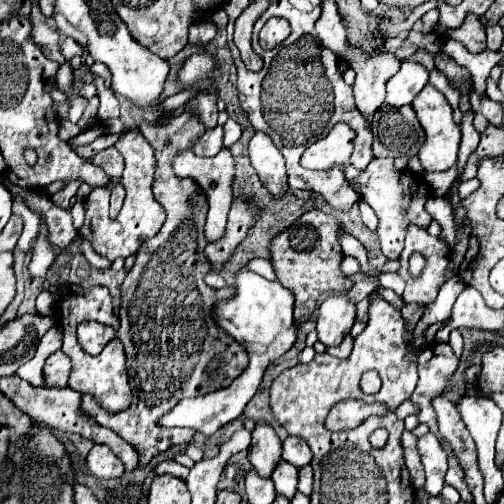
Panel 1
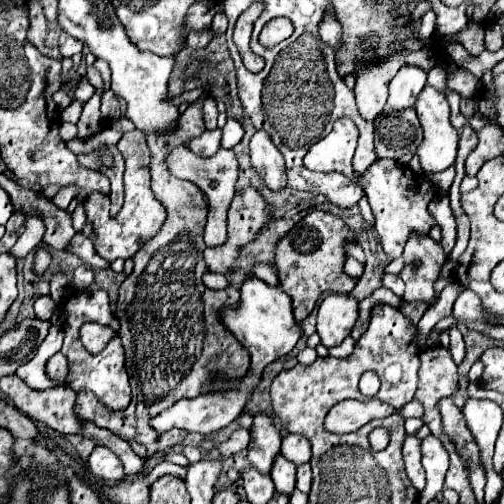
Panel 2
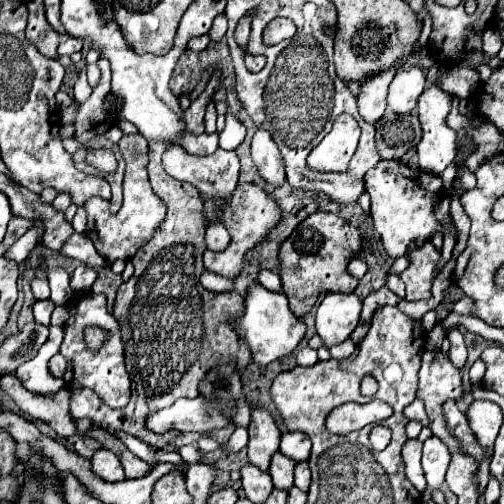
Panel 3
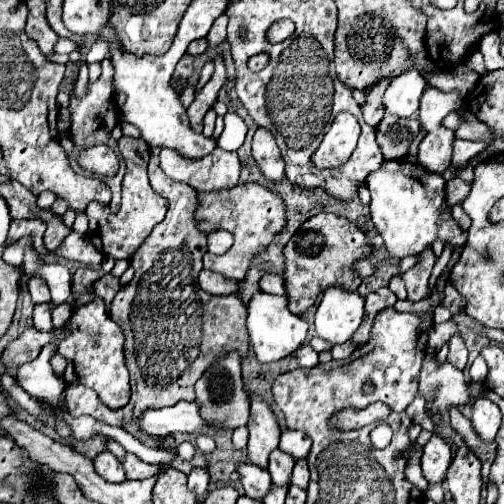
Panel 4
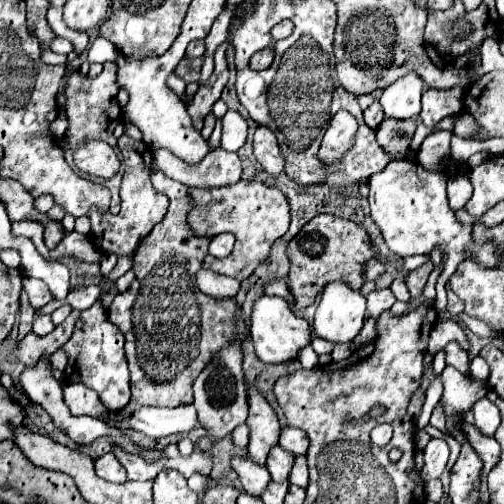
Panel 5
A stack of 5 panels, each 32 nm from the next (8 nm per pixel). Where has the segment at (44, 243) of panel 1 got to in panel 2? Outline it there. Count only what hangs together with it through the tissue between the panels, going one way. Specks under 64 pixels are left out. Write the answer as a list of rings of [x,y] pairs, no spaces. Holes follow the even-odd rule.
[[[40,246],[38,252],[36,252],[36,260],[34,260],[34,272],[36,274],[42,274],[50,264],[50,254]]]

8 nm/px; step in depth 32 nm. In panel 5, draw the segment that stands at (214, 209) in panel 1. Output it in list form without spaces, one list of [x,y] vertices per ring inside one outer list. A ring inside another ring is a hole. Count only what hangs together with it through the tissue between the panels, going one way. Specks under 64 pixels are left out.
[[[164,148],[154,150],[153,155],[159,170],[168,178],[188,187],[228,186],[228,184],[236,184],[242,176],[240,158],[238,158],[238,174],[234,174],[236,154],[228,154],[226,150],[214,150],[214,152],[210,152],[210,158],[204,158],[200,164],[192,166]],[[232,234],[214,236],[212,244],[210,244],[210,254],[214,258],[226,258],[226,256],[230,256],[230,252],[234,248],[234,242],[236,242],[236,238]]]

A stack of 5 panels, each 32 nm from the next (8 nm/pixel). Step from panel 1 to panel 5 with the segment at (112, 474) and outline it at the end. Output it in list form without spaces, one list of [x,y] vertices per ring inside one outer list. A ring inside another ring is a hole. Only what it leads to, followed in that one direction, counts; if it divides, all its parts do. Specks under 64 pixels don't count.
[[[104,454],[96,460],[96,474],[106,482],[116,482],[116,484],[126,482],[126,470],[112,454]]]

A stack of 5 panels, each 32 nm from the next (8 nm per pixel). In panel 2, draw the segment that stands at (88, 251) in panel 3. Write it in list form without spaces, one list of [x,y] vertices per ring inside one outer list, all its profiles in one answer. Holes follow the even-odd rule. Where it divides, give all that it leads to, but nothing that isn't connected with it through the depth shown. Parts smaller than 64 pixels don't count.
[[[76,234],[70,244],[66,246],[66,252],[70,254],[76,254],[80,260],[84,260],[86,266],[98,270],[98,268],[108,268],[108,260],[104,260],[102,256],[96,254],[94,246],[92,246],[92,240],[86,238],[84,234]]]

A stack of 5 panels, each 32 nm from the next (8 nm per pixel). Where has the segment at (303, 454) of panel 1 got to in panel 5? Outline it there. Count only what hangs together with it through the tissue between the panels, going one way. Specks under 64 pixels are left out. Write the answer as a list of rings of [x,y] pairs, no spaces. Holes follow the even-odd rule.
[[[286,426],[286,428],[282,428],[282,432],[280,432],[280,442],[278,442],[278,444],[280,444],[284,450],[292,452],[294,456],[302,456],[302,454],[306,454],[310,442],[308,442],[308,436],[306,436],[304,430]]]

